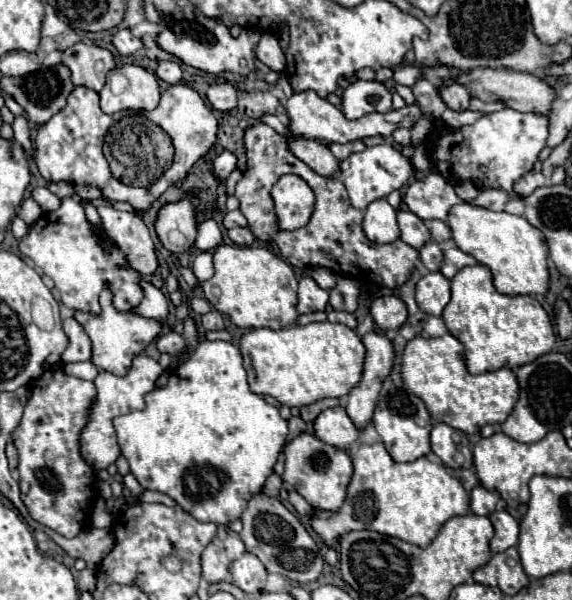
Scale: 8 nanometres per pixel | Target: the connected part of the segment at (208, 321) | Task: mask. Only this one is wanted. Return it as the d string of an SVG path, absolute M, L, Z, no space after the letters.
M211 309L209 313L205 313L201 317L201 323L203 323L203 329L205 331L219 331L219 329L225 329L225 323L223 323L223 317L219 311Z

